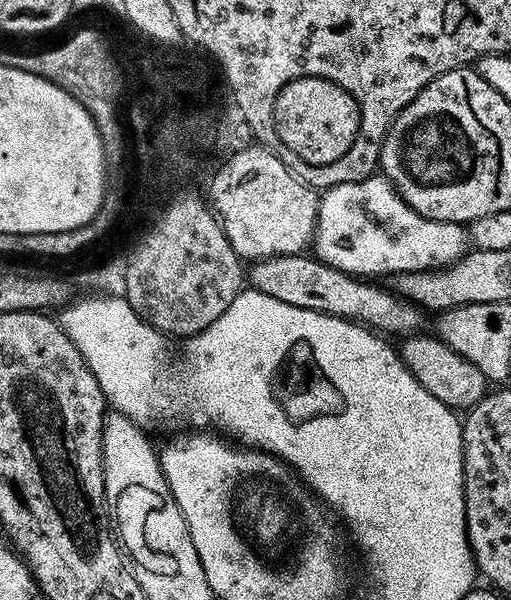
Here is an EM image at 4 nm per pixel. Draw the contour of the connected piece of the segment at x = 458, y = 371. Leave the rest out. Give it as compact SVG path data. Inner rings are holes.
M423 334L408 335L402 340L401 354L409 373L413 373L413 377L417 377L425 390L437 397L437 401L452 409L469 409L474 403L481 401L489 391L489 380L481 373L481 369L461 357L461 353L449 349L449 345L445 345L434 334Z

